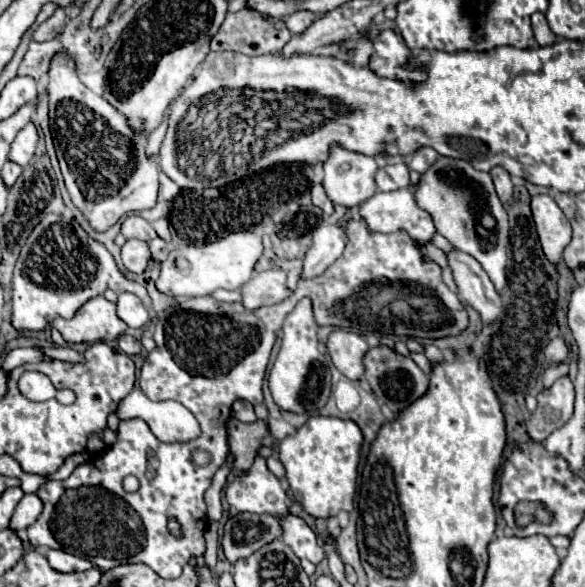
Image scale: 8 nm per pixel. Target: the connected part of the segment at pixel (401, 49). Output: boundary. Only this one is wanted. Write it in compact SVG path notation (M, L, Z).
M380 32L374 40L374 54L370 58L370 68L382 78L400 78L400 80L424 80L424 72L408 72L402 68L412 58L412 52L404 40L394 32Z

